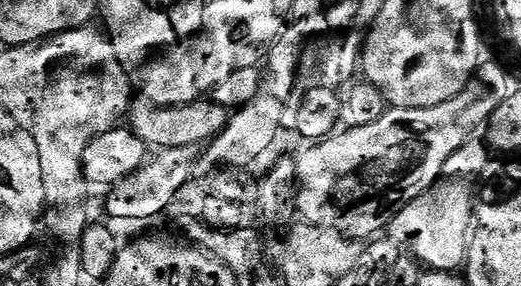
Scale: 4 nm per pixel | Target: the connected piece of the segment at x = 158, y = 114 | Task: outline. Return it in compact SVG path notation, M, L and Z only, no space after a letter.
M139 96L131 103L129 129L148 148L154 148L156 151L189 146L202 147L222 133L227 126L228 119L228 107L217 104L213 100L190 102L184 106L158 106L150 102L148 98Z

